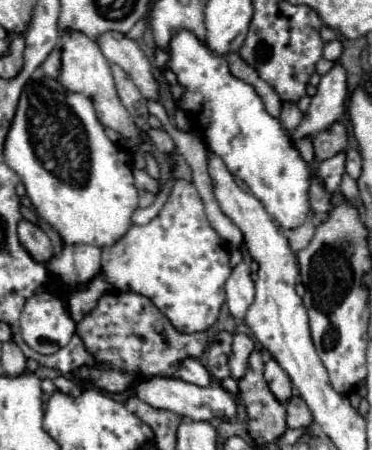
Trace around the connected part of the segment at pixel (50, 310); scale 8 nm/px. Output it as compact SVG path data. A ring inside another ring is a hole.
M38 291L22 309L20 329L28 347L50 355L72 339L76 323L66 315L66 303L54 291Z

